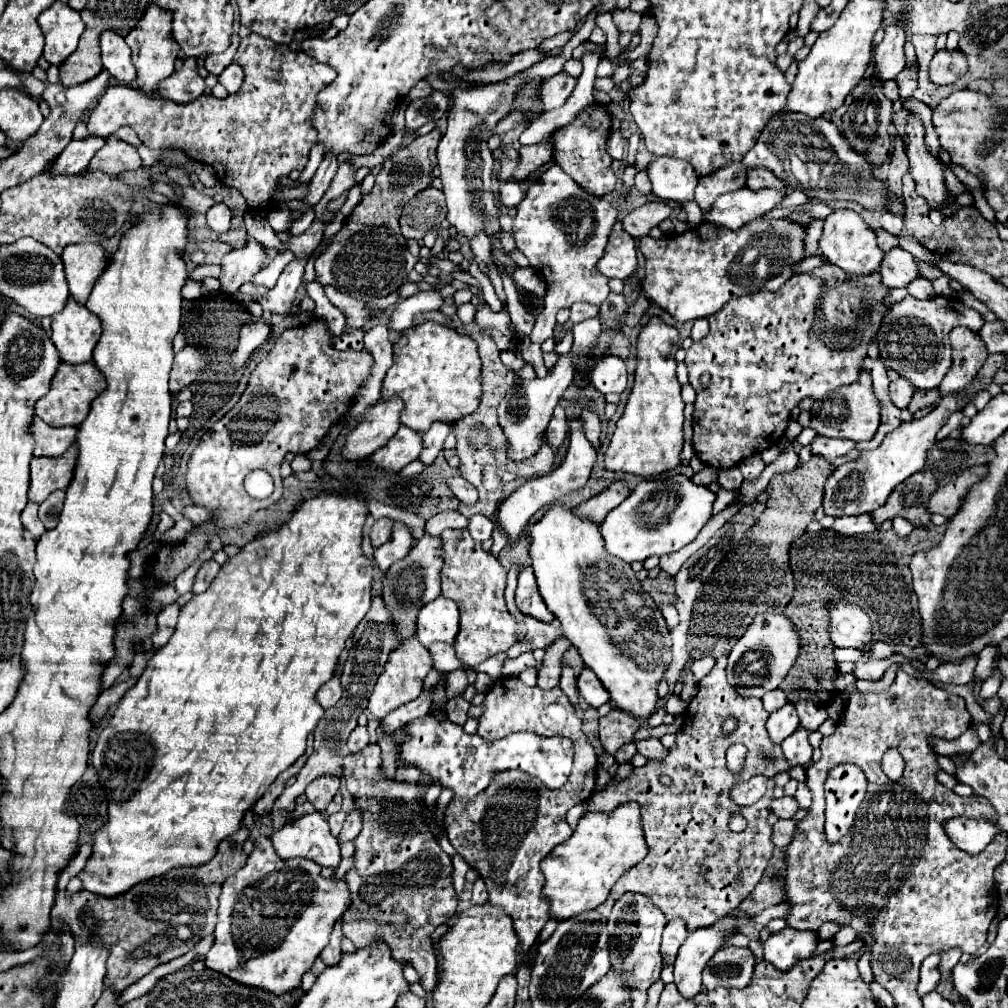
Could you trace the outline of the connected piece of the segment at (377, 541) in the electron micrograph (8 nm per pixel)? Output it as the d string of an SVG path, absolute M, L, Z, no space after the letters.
M382 517L378 519L374 525L372 525L372 531L370 531L370 541L374 547L380 547L388 541L388 537L392 535L392 525L394 521L388 519L388 517Z

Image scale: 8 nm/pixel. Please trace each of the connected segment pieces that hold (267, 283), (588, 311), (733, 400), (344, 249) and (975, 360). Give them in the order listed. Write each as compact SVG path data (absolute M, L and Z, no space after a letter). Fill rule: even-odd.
M286 251L286 253L278 253L278 255L276 255L264 269L260 269L260 271L256 273L256 277L252 279L252 283L256 283L256 285L264 285L264 287L272 289L274 283L276 283L276 279L280 277L282 269L284 269L290 261L292 261L292 253L290 253L290 251Z
M576 303L570 307L570 321L572 323L580 323L588 317L592 317L594 313L598 313L596 305L588 305L588 303Z
M820 265L816 269L812 269L810 273L798 273L792 275L776 293L768 293L766 289L760 293L752 293L752 295L744 295L744 297L736 297L736 301L728 301L728 305L724 305L724 309L720 309L720 313L714 313L712 317L708 317L710 321L710 331L704 339L694 341L692 347L686 353L686 367L690 373L690 385L696 391L696 403L694 403L694 451L698 455L698 459L704 465L710 465L714 469L728 469L738 465L742 459L764 451L766 447L778 445L780 437L786 433L788 421L790 421L790 411L794 407L798 407L798 403L806 397L812 399L822 399L826 393L834 391L836 387L842 385L850 385L852 381L858 379L860 371L862 371L862 363L864 357L868 357L868 345L876 343L876 333L882 325L884 313L888 313L888 305L884 305L886 295L890 293L890 289L880 281L878 273L872 273L868 277L848 277L848 273L844 273L842 269L836 269L836 265ZM702 373L710 373L710 381L712 385L708 389L702 389L700 385L700 375Z
M432 129L428 135L416 137L410 145L398 149L396 155L382 163L372 193L366 193L362 197L352 215L344 221L344 227L330 241L328 249L318 255L318 283L332 285L360 301L370 301L374 297L386 297L394 293L406 281L406 239L400 233L398 219L402 207L416 193L430 187L434 177L432 171L436 165L436 145L440 137L440 131Z
M958 326L950 332L950 345L952 345L952 367L938 385L942 395L956 393L970 385L984 365L988 357L988 349L984 339L970 329Z

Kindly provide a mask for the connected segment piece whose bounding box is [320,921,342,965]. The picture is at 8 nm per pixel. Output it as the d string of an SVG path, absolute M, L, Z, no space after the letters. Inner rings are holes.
M340 921L334 925L334 931L330 935L330 945L324 947L324 951L320 953L320 959L326 963L326 965L336 965L340 961L340 955L342 955L342 949L340 949L340 937L342 937L342 931L340 931Z

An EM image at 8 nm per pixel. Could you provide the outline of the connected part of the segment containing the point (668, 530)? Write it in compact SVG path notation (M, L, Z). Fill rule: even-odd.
M672 475L672 509L654 513L650 509L650 495L654 491L664 491L668 489L668 481L662 479L644 479L636 485L636 489L630 493L626 501L622 501L616 509L612 509L604 523L600 525L600 533L606 541L606 551L626 563L632 561L644 561L650 555L666 555L672 551L682 549L684 545L692 543L698 535L698 531L710 521L712 517L712 505L716 493L710 491L706 485L696 485L690 477L686 475Z

